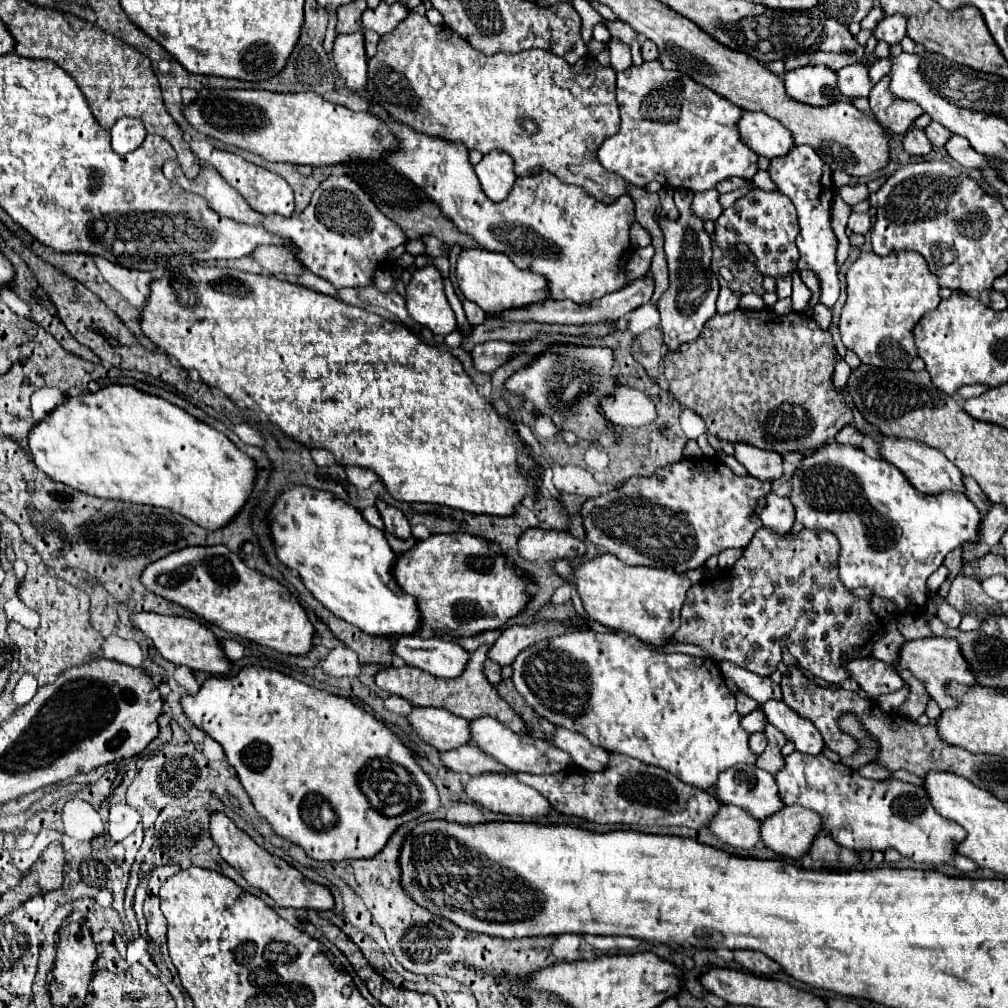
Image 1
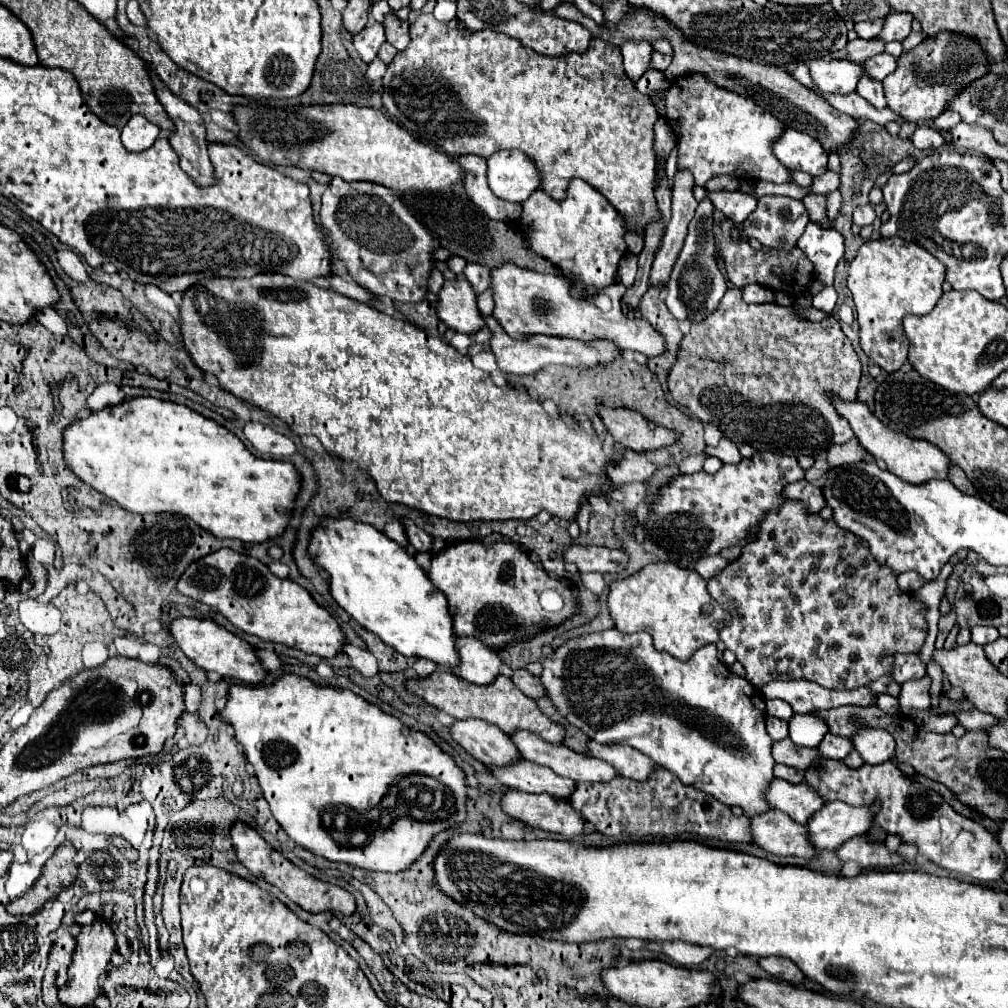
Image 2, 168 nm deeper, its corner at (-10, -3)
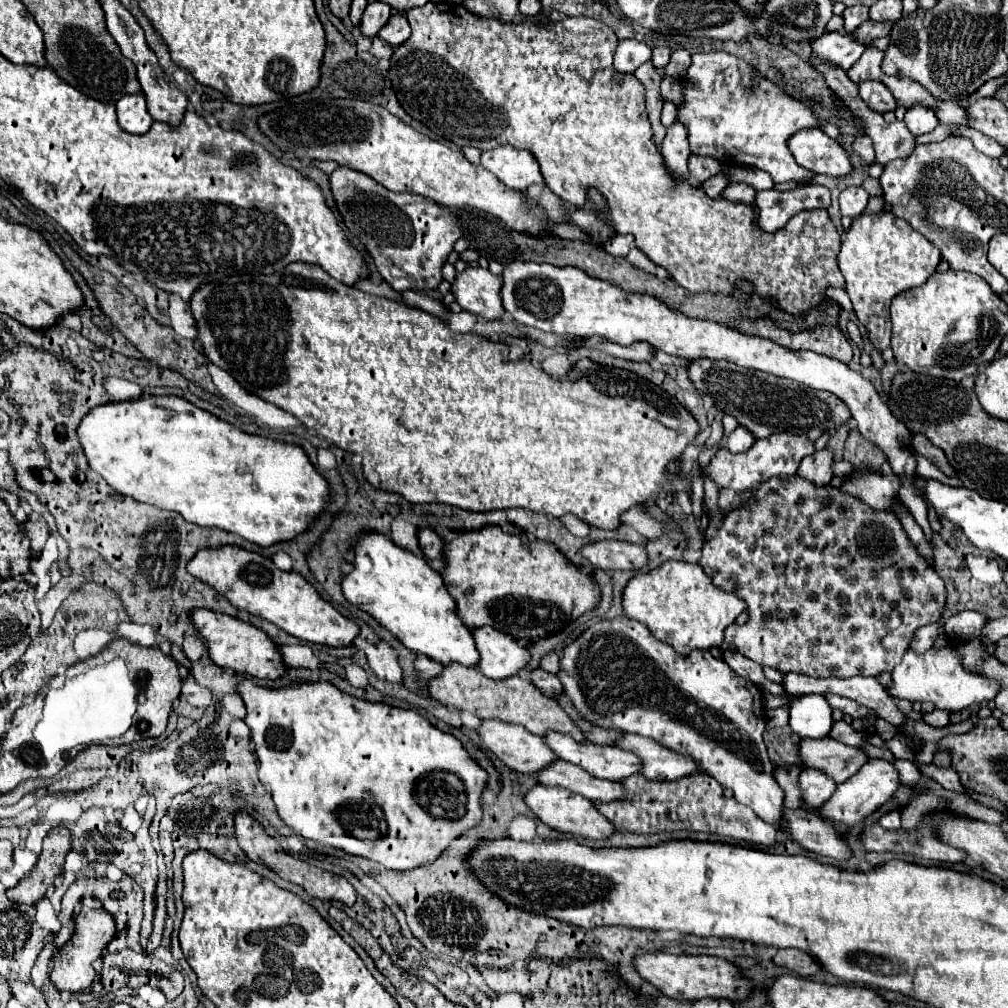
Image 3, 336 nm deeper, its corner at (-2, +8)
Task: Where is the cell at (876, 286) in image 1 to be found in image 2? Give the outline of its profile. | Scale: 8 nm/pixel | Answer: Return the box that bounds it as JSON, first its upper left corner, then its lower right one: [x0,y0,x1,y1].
[847,238,945,372]

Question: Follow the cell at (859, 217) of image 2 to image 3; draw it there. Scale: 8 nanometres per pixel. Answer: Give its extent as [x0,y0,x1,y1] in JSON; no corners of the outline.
[839,187,867,217]

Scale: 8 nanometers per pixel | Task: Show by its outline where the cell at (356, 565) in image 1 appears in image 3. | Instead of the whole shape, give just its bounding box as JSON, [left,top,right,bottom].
[343,533,479,667]

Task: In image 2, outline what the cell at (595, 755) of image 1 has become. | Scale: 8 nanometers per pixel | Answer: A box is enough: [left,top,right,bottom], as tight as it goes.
[587,740,655,780]

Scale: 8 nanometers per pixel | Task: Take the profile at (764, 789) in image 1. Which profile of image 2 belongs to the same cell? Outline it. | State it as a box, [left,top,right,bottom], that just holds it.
[765,780,825,824]

